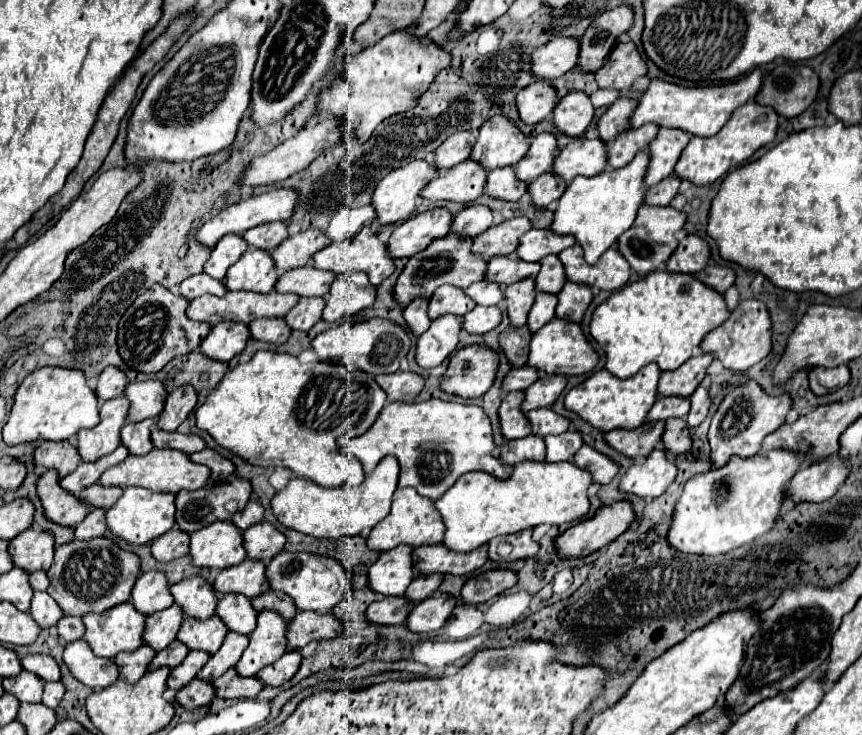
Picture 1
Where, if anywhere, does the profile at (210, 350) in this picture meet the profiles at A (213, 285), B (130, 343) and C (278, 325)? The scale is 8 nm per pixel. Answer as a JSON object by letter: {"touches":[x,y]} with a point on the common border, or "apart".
{"A":"apart","B":{"touches":[203,338]},"C":{"touches":[249,331]}}

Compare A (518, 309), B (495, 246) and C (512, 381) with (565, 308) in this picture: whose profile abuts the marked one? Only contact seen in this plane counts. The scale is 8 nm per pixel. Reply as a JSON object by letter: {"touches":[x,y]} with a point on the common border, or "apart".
{"A":"apart","B":"apart","C":"apart"}

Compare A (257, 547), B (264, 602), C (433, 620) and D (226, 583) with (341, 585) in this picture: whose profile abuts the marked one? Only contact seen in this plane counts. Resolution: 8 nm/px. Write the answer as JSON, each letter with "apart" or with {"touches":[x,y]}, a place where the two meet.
{"A":{"touches":[273,556]},"B":{"touches":[287,595]},"C":"apart","D":{"touches":[265,578]}}

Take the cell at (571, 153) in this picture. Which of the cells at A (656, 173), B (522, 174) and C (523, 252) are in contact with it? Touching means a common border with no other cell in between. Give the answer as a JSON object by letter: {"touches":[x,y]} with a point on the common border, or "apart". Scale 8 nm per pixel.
{"A":"apart","B":{"touches":[553,160]},"C":"apart"}

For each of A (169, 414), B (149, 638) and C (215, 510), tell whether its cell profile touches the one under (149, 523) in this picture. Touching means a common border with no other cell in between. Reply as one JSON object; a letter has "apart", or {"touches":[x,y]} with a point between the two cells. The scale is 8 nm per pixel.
{"A":"apart","B":"apart","C":{"touches":[174,510]}}

